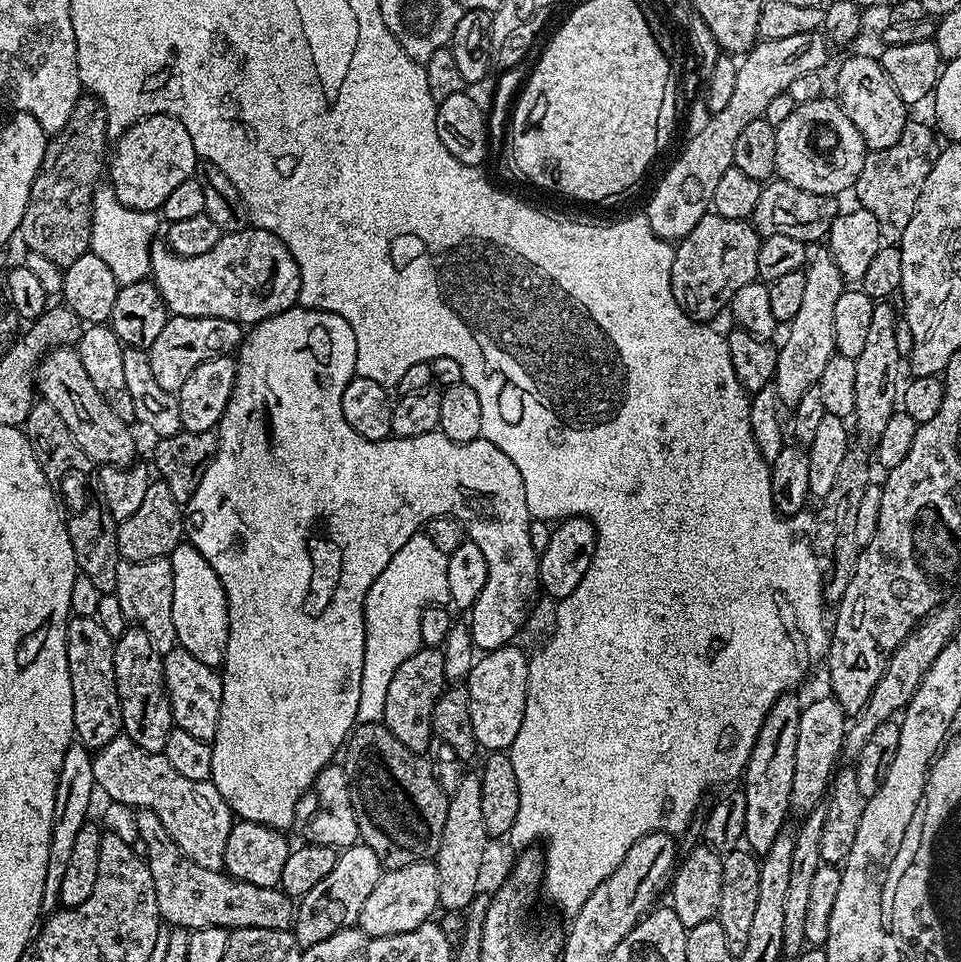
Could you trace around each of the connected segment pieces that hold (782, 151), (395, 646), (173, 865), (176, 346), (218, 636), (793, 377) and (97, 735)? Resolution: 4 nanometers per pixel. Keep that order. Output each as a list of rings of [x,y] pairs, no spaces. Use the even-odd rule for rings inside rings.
[[[820,97],[814,102],[797,104],[786,121],[779,124],[775,132],[775,175],[800,190],[823,196],[839,197],[840,192],[855,189],[858,174],[862,174],[866,149],[862,134],[854,130],[854,122],[846,118],[835,99]]]
[[[417,534],[409,538],[406,546],[386,562],[386,570],[374,578],[374,586],[364,603],[364,662],[362,664],[362,690],[358,694],[357,721],[374,724],[383,721],[386,706],[386,690],[390,690],[390,678],[394,670],[419,652],[420,619],[422,610],[430,604],[447,605],[448,581],[442,578],[442,560],[434,554],[427,536]]]
[[[149,808],[135,809],[142,855],[154,878],[154,894],[161,917],[169,925],[186,929],[218,926],[229,930],[261,927],[265,930],[289,931],[296,923],[297,905],[293,897],[279,887],[263,888],[234,880],[223,871],[198,866],[170,838],[162,818]]]
[[[169,315],[158,338],[146,350],[150,371],[158,386],[167,392],[179,393],[182,382],[194,374],[202,362],[210,362],[210,358],[218,358],[235,353],[246,339],[245,329],[237,320],[214,318],[213,316],[174,316]]]
[[[182,542],[170,557],[174,574],[174,630],[179,647],[186,649],[198,662],[219,669],[228,645],[228,599],[222,582],[193,544]]]
[[[813,255],[806,264],[806,291],[802,297],[802,307],[787,325],[788,341],[779,349],[780,357],[776,367],[776,393],[785,405],[795,406],[802,394],[806,394],[822,378],[826,362],[836,352],[834,342],[834,306],[846,290],[844,275],[840,273],[835,259],[831,255]]]
[[[73,615],[68,621],[68,669],[70,682],[74,694],[74,736],[79,743],[89,750],[98,750],[108,744],[116,736],[121,735],[124,723],[122,722],[122,706],[118,702],[118,686],[114,678],[114,638],[102,630],[96,621],[95,615]]]

